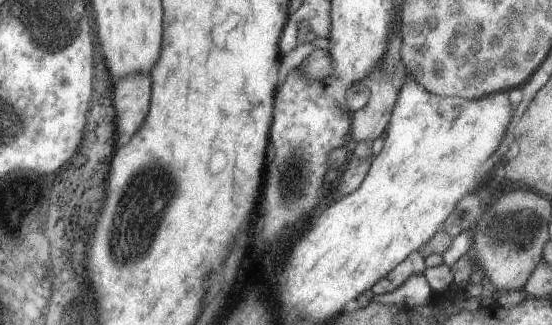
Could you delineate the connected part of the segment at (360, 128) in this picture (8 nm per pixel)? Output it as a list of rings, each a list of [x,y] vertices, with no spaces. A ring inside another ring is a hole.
[[[397,23],[395,27],[391,27],[390,43],[387,45],[387,53],[385,53],[381,65],[375,67],[369,77],[365,77],[363,81],[369,88],[369,101],[363,108],[355,111],[353,119],[351,119],[351,135],[358,142],[374,141],[386,131],[389,125],[399,90],[408,78],[408,73],[399,57],[401,44],[400,23]]]

